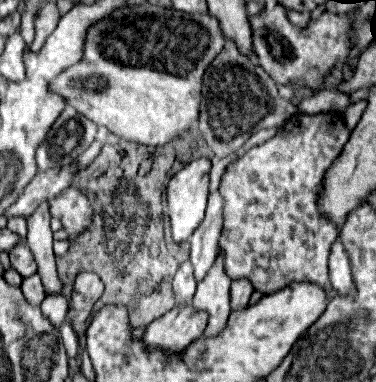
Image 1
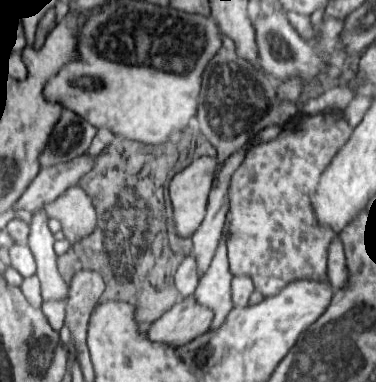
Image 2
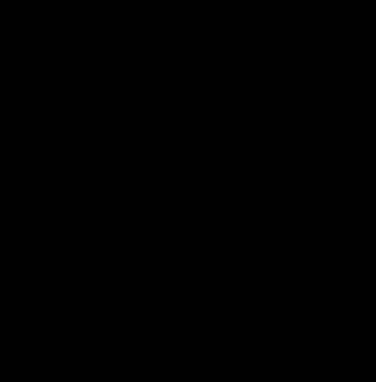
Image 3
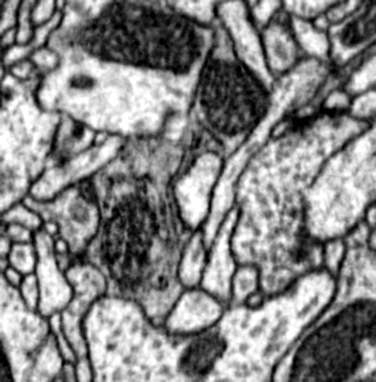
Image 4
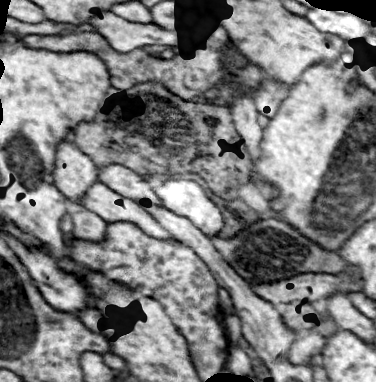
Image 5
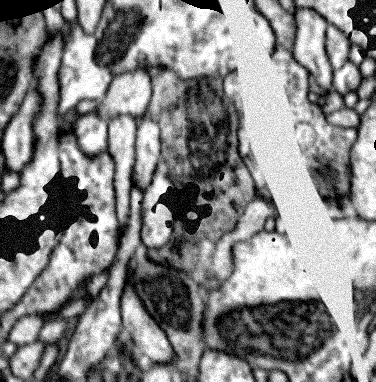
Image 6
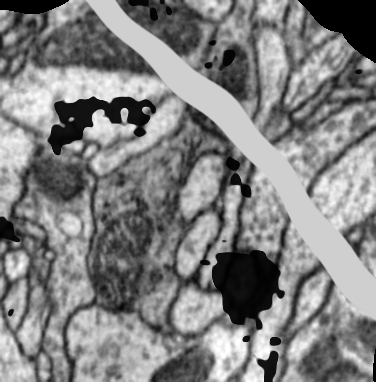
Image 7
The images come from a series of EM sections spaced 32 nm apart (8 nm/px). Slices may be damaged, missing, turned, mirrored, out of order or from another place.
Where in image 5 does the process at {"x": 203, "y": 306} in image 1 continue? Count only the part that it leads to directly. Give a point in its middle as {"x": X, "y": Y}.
{"x": 99, "y": 199}

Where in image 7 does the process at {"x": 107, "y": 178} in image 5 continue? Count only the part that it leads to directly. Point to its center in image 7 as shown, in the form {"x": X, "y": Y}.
{"x": 191, "y": 251}

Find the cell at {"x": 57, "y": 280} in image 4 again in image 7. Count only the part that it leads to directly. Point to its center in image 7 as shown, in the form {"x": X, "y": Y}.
{"x": 29, "y": 334}

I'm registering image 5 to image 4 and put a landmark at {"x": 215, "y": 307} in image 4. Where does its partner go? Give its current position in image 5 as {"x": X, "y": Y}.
{"x": 69, "y": 188}

